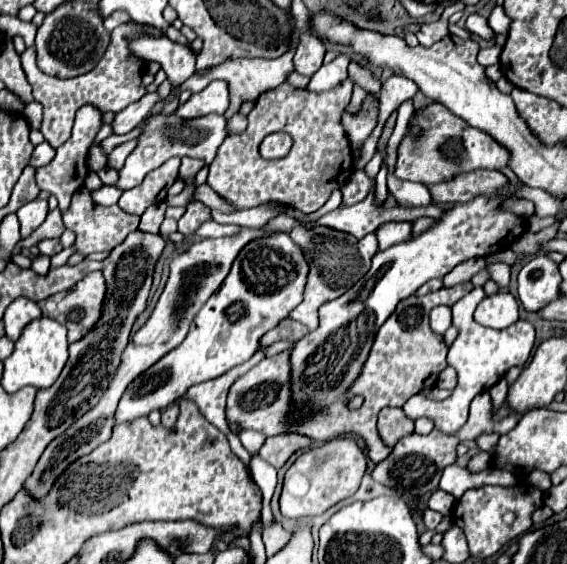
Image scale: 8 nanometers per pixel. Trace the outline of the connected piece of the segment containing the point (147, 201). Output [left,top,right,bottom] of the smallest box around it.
[118,158,180,216]

